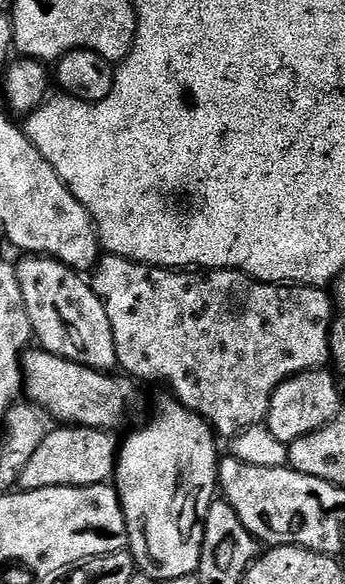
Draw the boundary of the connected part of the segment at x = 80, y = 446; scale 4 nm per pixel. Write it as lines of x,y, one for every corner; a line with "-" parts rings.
59,426
51,431
37,446
33,458
21,470
18,487
22,491
41,490
53,486
69,486
84,488
94,484
108,483
114,477
117,467
117,440
109,432
96,428
77,428
74,426

